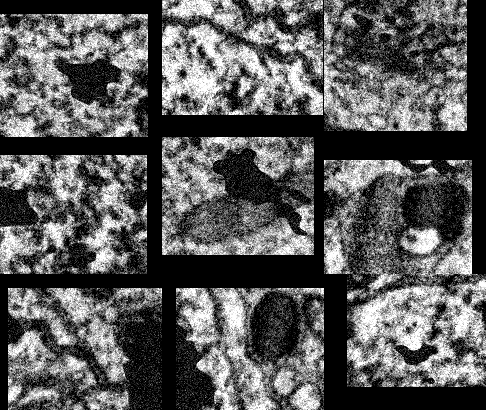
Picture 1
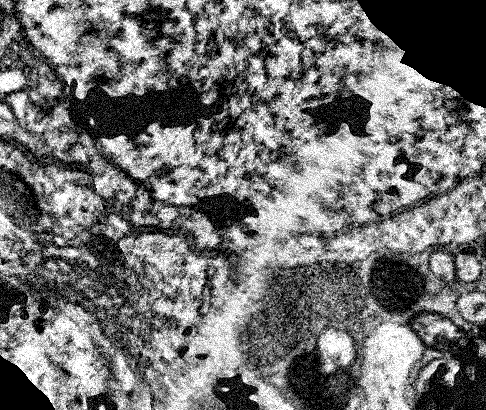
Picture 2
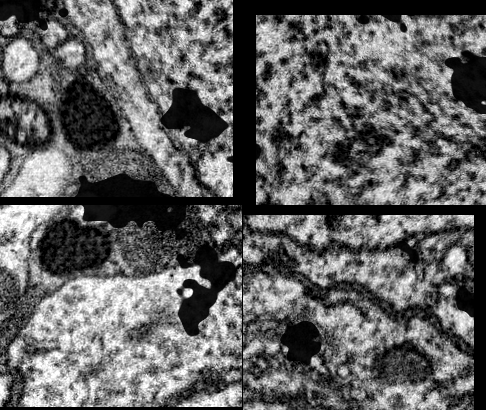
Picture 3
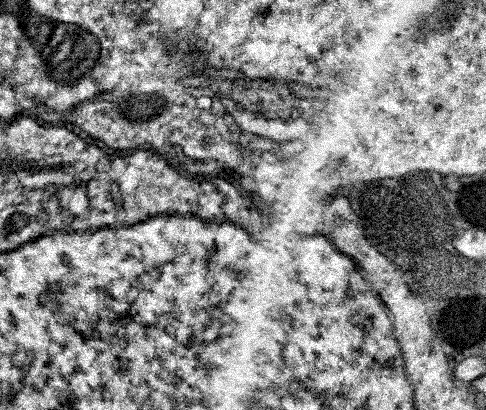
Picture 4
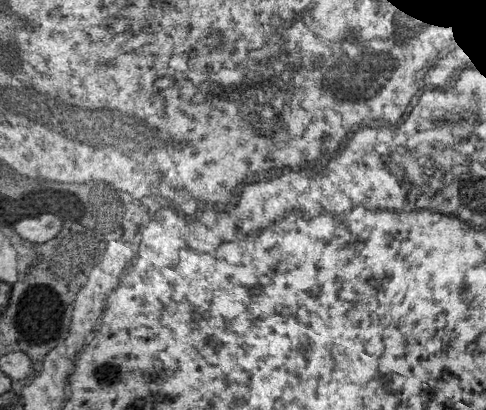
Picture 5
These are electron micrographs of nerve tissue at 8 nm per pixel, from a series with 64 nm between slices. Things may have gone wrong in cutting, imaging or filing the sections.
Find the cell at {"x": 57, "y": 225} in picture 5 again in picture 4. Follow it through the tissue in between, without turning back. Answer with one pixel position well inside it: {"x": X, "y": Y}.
{"x": 477, "y": 244}

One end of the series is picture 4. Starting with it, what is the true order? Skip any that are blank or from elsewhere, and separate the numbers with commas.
4, 3, 2, 1, 5

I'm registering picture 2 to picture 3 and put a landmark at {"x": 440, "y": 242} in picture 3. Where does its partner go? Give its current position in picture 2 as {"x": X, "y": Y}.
{"x": 44, "y": 80}

